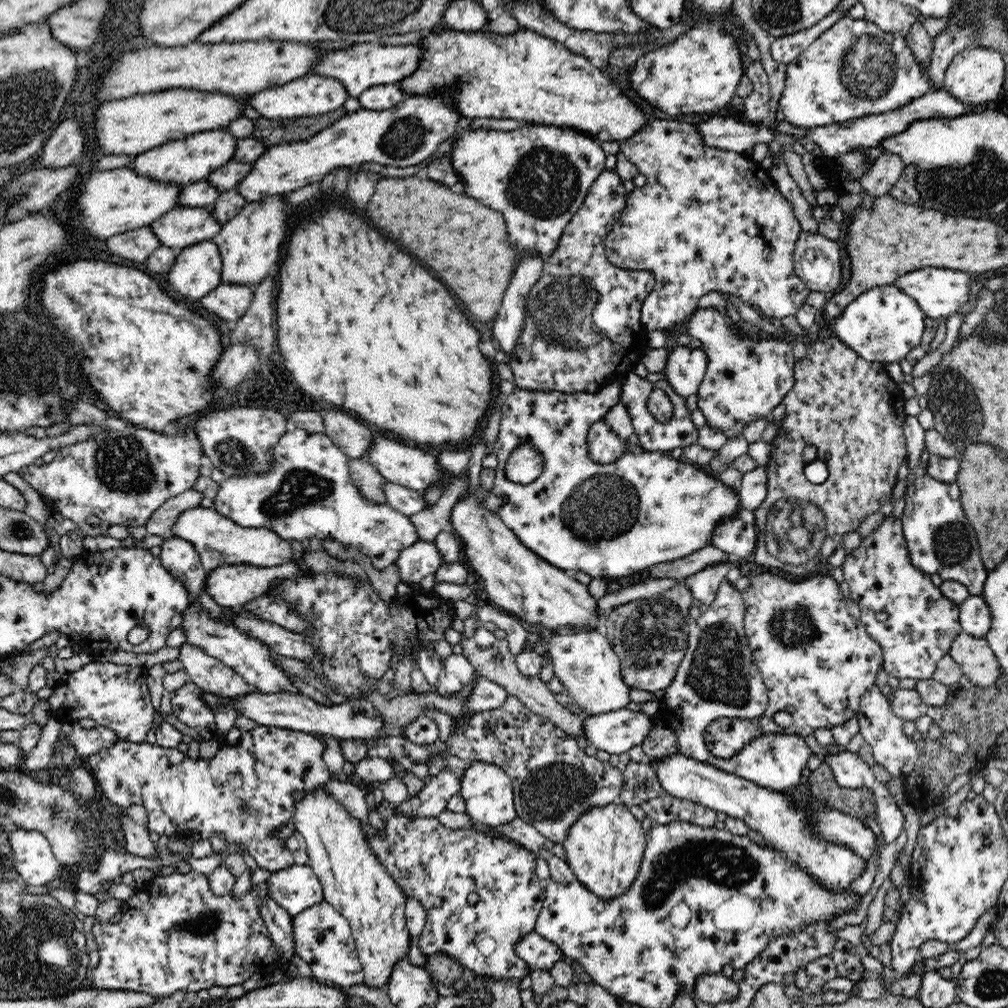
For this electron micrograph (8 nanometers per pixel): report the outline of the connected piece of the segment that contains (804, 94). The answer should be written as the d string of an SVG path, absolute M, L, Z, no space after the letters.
M848 16L838 18L798 58L787 64L779 110L782 110L786 122L808 132L816 126L828 126L866 115L898 110L930 91L932 88L927 71L921 69L905 37L884 32L866 18L855 19Z

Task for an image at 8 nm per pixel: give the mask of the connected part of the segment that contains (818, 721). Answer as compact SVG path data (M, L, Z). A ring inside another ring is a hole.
M761 573L751 577L750 586L741 591L746 614L744 628L755 665L760 670L767 687L769 704L762 719L748 723L728 717L714 720L705 729L705 741L710 753L718 760L729 760L746 744L766 733L788 733L806 737L819 728L832 729L857 717L863 695L875 684L884 657L882 647L864 628L860 619L852 617L846 608L846 597L842 595L838 582L830 576L814 576L804 582L788 582L774 574ZM776 712L787 712L792 716L792 725L781 728L774 722Z

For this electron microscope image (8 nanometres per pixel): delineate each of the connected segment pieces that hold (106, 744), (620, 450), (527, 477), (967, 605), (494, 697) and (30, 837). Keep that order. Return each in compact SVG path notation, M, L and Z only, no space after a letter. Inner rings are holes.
M79 723L64 724L64 732L60 733L63 741L74 744L76 754L82 757L90 757L114 747L121 740L116 731L100 725L86 729Z
M604 421L595 422L588 431L586 448L596 464L610 464L624 453L623 441Z
M520 444L508 458L505 466L508 480L528 484L543 472L542 455L531 444Z
M970 595L959 605L959 621L964 633L986 639L992 626L992 613L980 595Z
M480 676L474 691L465 703L465 709L471 715L492 711L501 708L508 698L509 693L504 688Z
M15 829L8 835L16 870L26 884L46 885L62 873L48 839L36 830Z

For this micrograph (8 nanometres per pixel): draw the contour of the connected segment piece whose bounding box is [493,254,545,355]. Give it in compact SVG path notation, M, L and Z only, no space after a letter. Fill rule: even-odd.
M531 254L522 256L504 294L493 334L496 336L496 341L500 343L500 350L508 355L511 355L518 338L522 336L527 294L542 276L544 264L539 256L531 256Z

